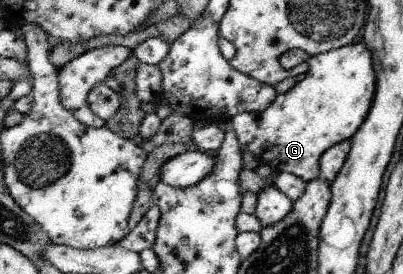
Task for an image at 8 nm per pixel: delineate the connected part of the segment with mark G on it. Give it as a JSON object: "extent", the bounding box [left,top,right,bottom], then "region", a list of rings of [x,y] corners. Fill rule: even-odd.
{"extent":[229,42,375,182],"region":[[[361,42],[310,57],[307,73],[297,83],[276,98],[262,112],[235,114],[229,121],[238,137],[242,150],[247,149],[260,166],[267,166],[273,173],[289,172],[306,182],[320,177],[320,159],[334,145],[350,140],[365,121],[375,93],[375,72],[371,52]]]}

